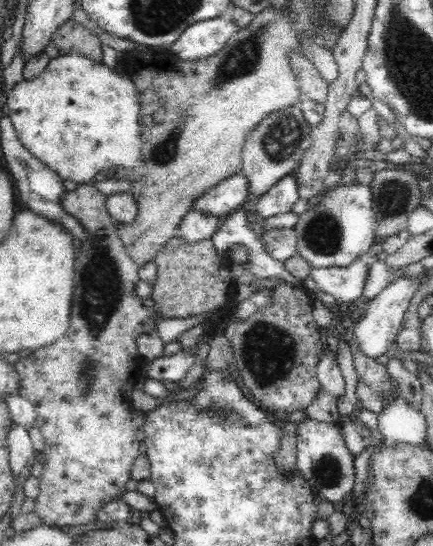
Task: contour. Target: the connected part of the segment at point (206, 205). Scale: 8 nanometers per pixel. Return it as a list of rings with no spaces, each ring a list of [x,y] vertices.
[[[240,170],[238,174],[232,174],[230,178],[222,180],[218,186],[208,190],[204,196],[196,198],[192,202],[192,210],[198,210],[208,216],[216,216],[216,218],[224,214],[230,216],[238,206],[244,206],[248,194],[252,194],[250,184]]]

